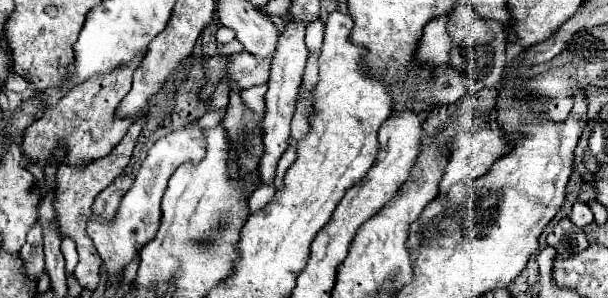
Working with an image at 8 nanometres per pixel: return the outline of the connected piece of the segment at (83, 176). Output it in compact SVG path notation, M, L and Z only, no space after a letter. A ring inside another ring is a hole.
M148 115L134 121L130 125L128 133L124 135L124 139L118 143L118 147L110 155L106 155L104 159L96 159L96 163L88 163L88 167L60 167L58 169L58 189L56 189L54 209L58 215L58 229L62 235L72 237L74 241L92 241L92 239L88 239L88 235L84 235L88 215L92 213L90 211L92 201L100 191L104 191L104 187L108 187L126 169L126 165L130 163L136 139L142 133L142 127L146 125L146 121L148 121Z

